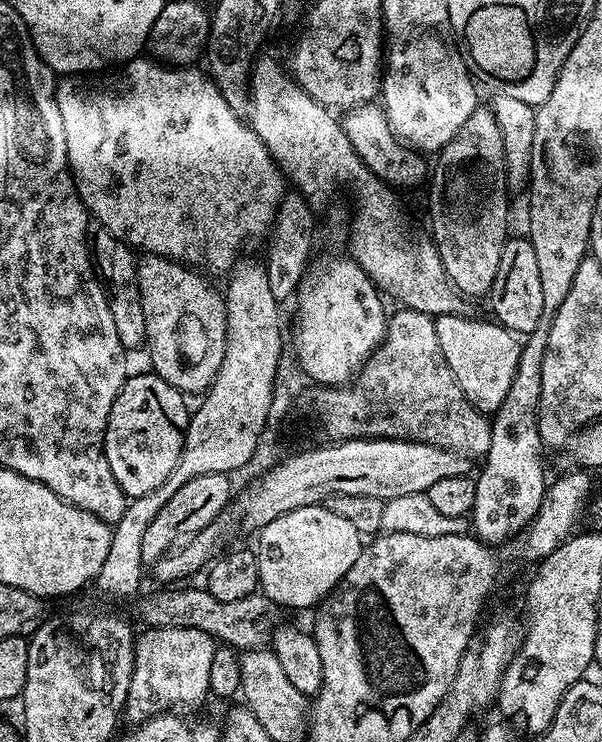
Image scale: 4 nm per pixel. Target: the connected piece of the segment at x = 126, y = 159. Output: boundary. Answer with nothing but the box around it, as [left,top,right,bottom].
[56,54,286,274]

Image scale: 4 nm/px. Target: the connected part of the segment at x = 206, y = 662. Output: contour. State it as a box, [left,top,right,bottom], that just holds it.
[126,628,218,722]

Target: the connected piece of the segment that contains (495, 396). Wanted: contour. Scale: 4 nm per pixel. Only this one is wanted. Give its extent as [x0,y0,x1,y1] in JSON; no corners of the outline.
[435,314,521,414]

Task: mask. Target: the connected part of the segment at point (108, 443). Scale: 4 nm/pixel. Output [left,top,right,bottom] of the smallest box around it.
[104,370,190,497]

